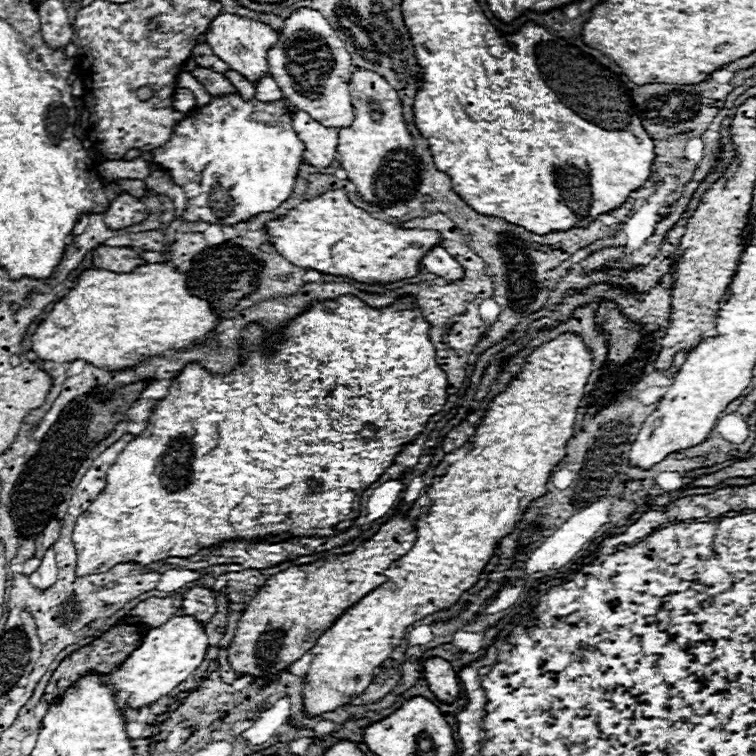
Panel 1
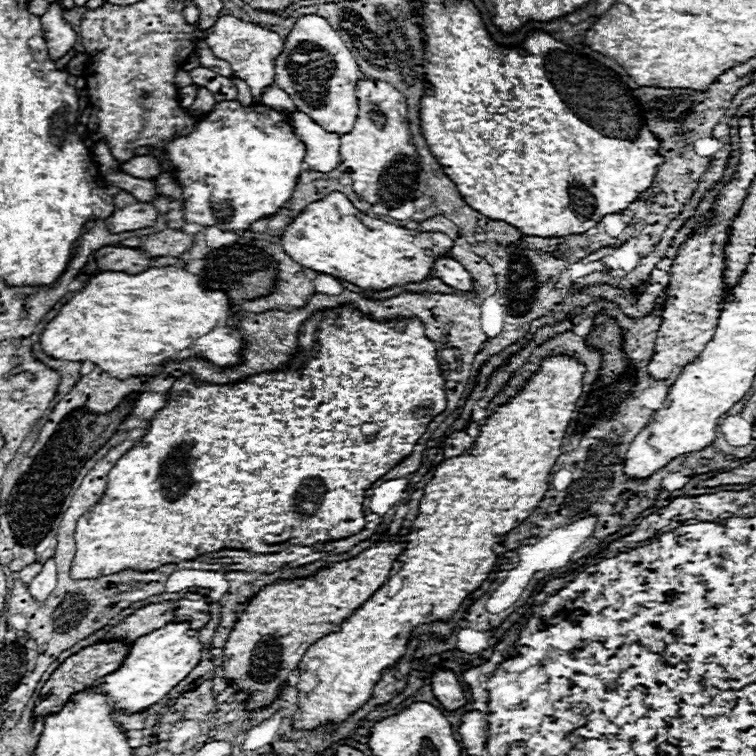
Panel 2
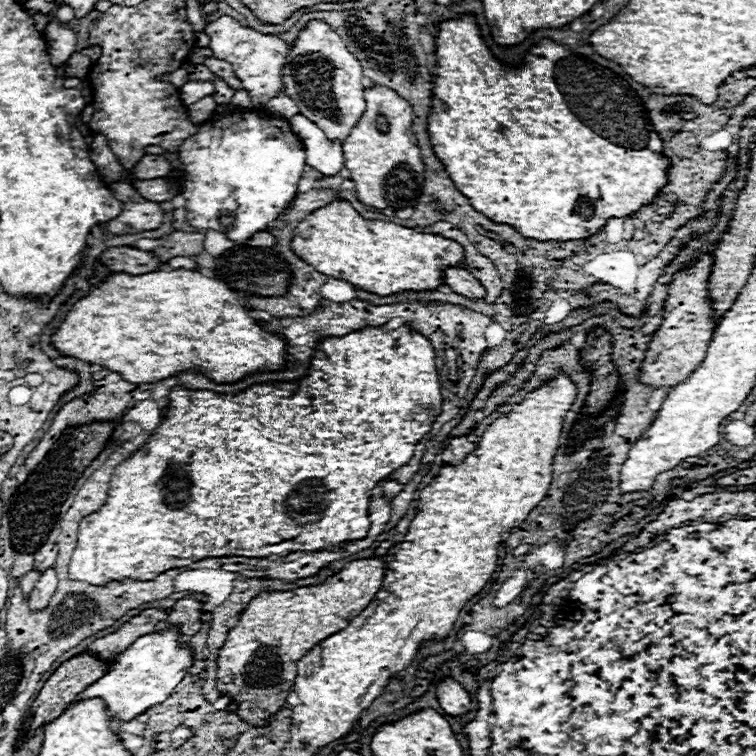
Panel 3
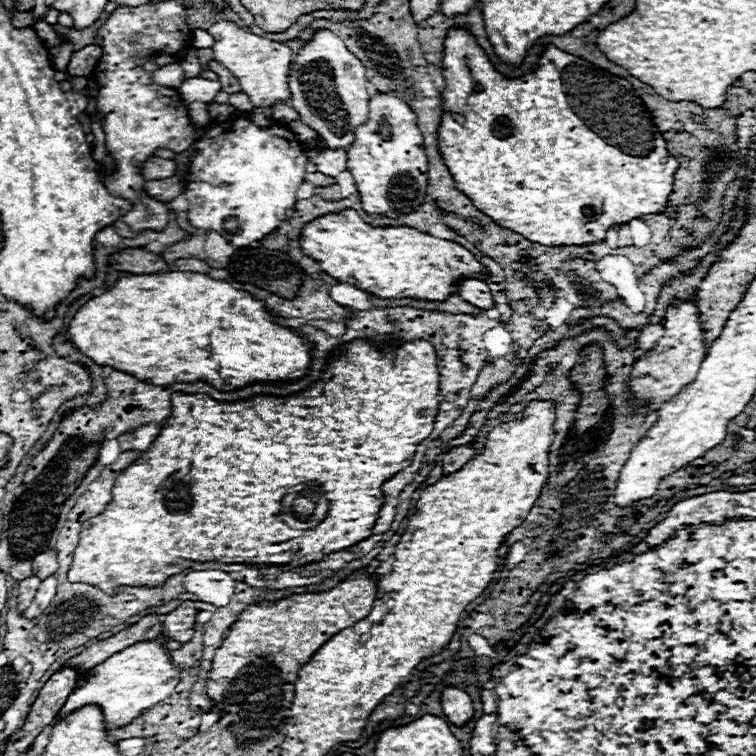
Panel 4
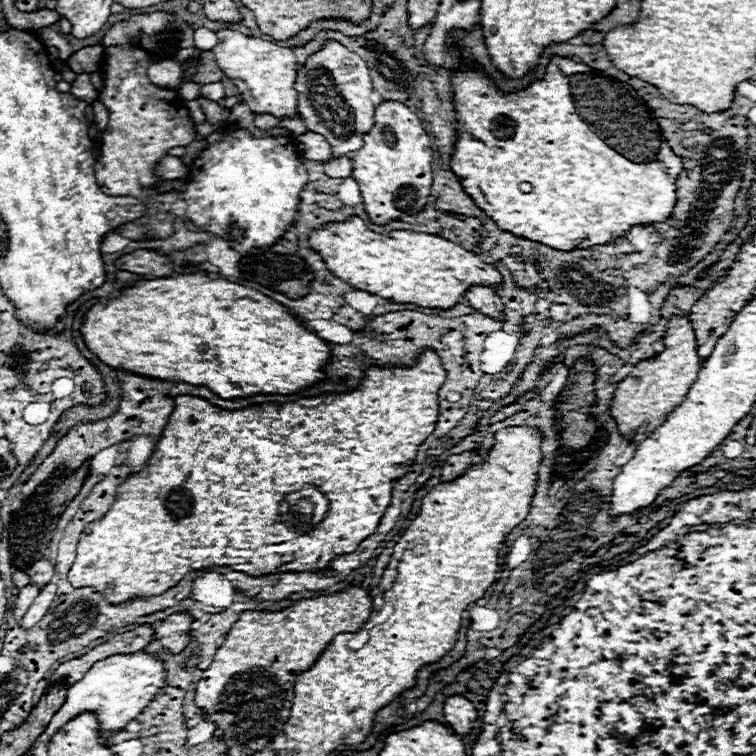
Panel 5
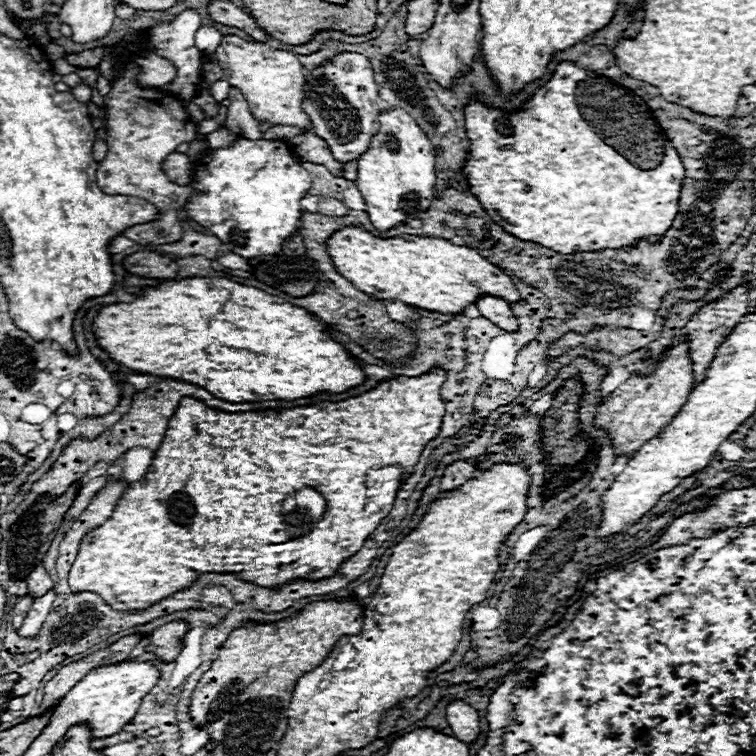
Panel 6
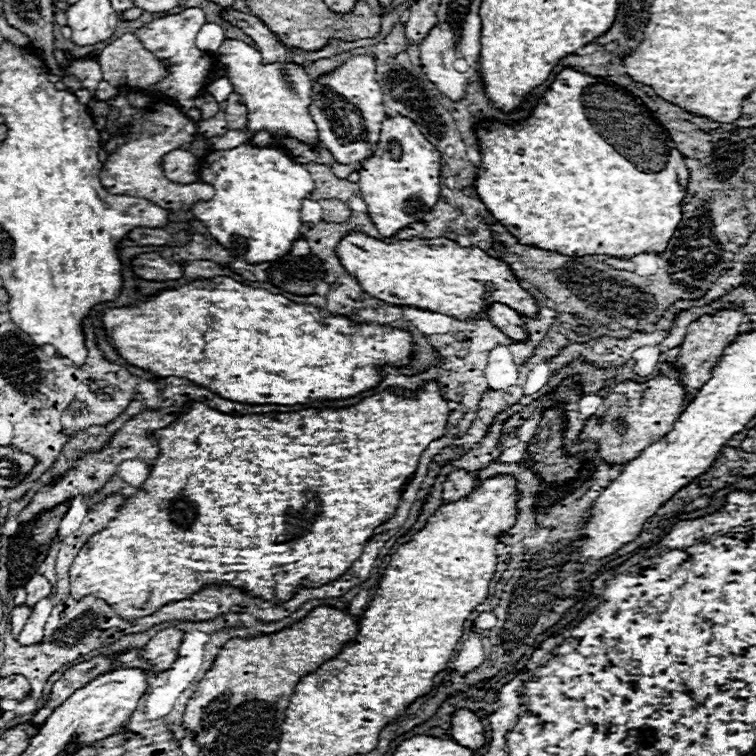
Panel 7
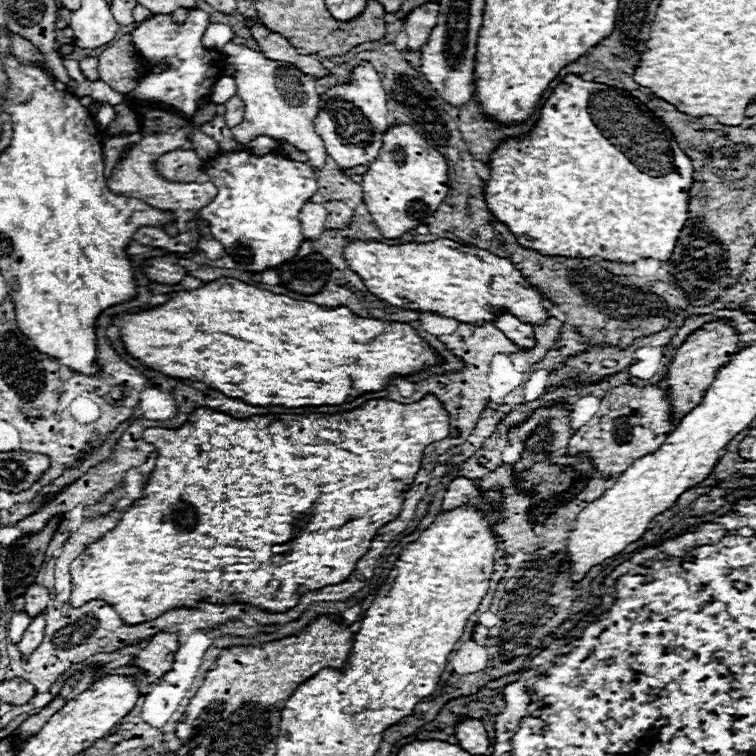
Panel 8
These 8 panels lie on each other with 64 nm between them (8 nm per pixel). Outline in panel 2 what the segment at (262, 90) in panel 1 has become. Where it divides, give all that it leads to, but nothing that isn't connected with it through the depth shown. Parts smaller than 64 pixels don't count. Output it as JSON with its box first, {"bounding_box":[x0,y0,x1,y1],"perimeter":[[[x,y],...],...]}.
{"bounding_box":[262,86,294,112],"perimeter":[[[268,86],[264,92],[262,92],[262,104],[274,108],[274,110],[282,110],[282,112],[294,112],[294,104],[288,96],[282,94],[282,90],[278,86]]]}

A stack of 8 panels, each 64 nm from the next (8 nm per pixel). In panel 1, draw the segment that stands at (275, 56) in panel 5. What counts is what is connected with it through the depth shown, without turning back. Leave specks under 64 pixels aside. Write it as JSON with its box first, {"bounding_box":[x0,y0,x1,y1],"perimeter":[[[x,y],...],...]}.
{"bounding_box":[206,14,278,82],"perimeter":[[[220,14],[212,20],[206,36],[206,44],[212,48],[212,52],[224,60],[232,70],[240,72],[242,76],[246,76],[250,82],[254,82],[256,78],[270,74],[268,72],[268,62],[266,62],[266,52],[272,44],[276,44],[278,32],[272,30],[268,24],[260,22],[260,20],[252,20],[252,18],[244,18],[238,14]]]}

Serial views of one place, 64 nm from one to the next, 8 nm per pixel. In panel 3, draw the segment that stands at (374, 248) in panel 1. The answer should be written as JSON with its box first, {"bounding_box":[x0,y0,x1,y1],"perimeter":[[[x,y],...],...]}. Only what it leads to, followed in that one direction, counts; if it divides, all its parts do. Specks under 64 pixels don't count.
{"bounding_box":[290,198,464,296],"perimeter":[[[336,198],[328,206],[318,208],[312,214],[308,214],[294,228],[290,248],[296,252],[296,256],[300,256],[306,264],[316,268],[318,272],[338,278],[338,280],[346,280],[366,292],[380,294],[380,296],[388,296],[388,294],[402,292],[402,290],[434,290],[440,284],[444,284],[442,282],[442,268],[460,264],[464,260],[462,246],[458,242],[444,238],[440,234],[416,232],[412,228],[404,228],[404,226],[398,226],[392,222],[366,220],[352,208],[350,202],[346,202],[342,198]]]}

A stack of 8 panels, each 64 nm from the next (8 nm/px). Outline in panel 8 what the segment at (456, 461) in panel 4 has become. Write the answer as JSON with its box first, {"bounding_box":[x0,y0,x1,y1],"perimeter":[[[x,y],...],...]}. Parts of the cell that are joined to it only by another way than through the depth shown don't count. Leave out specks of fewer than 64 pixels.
{"bounding_box":[442,476,478,510],"perimeter":[[[460,476],[460,478],[454,478],[446,492],[444,492],[444,504],[442,508],[444,510],[450,510],[450,508],[456,508],[460,504],[476,504],[478,502],[478,488],[474,486],[472,480]]]}

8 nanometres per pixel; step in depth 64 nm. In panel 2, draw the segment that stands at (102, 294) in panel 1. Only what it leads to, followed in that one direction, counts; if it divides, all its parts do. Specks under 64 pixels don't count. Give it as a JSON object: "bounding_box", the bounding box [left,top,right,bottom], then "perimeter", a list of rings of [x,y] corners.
{"bounding_box":[40,268,244,378],"perimeter":[[[148,268],[140,274],[98,272],[92,274],[84,288],[78,290],[46,324],[40,334],[40,348],[46,356],[56,360],[88,360],[116,378],[156,374],[162,368],[162,362],[184,360],[190,356],[202,356],[214,366],[234,366],[240,362],[240,348],[244,342],[234,326],[226,326],[230,316],[228,296],[222,290],[208,290],[200,276],[194,276],[184,268]]]}

